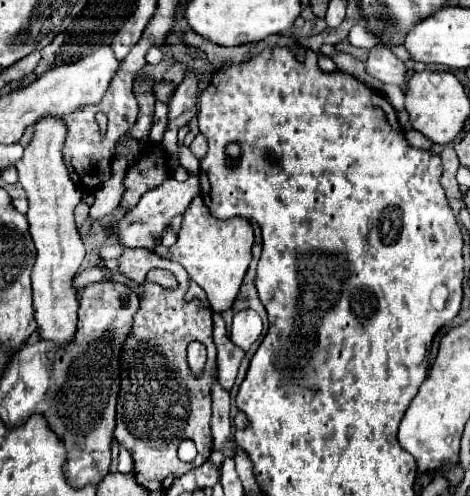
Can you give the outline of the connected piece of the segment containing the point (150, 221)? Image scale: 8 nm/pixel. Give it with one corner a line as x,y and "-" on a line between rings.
189,176
187,182
179,182
175,178
167,178
163,180
163,184
159,184
157,188
151,188
149,192
145,192
139,200
139,204
127,212
121,220
111,220
105,224
105,230
109,234
113,234
123,246
129,248
155,248
155,236
161,236
165,226
169,226
171,218
175,214
183,214
187,210
187,206
191,204
191,200
199,194
199,178

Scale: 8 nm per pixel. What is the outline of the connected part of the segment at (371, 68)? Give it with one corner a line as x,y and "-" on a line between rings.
375,46
369,50
369,58
365,60
365,70
369,76
373,76
381,82
399,84
403,88
407,84
405,64
385,46

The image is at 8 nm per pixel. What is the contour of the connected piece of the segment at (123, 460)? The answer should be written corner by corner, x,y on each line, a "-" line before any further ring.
125,448
119,450
119,472
121,472
121,474
123,474
123,472
133,474
133,458
131,458
131,454
129,454

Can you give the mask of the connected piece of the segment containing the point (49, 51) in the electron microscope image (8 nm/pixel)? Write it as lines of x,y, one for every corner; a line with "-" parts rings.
59,34
59,36
57,36
45,50
41,50
41,62
37,64
35,74
43,74
43,72
47,72
47,70
53,66
53,60
55,60
55,56
57,56
57,52
59,52
63,40
65,40
65,36

